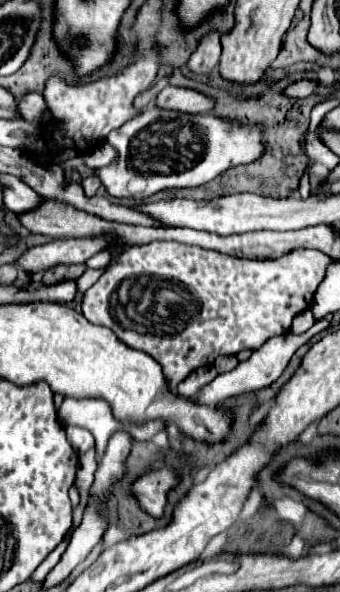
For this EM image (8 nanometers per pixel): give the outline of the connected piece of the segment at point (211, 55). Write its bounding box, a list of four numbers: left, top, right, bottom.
[188,33,220,73]

